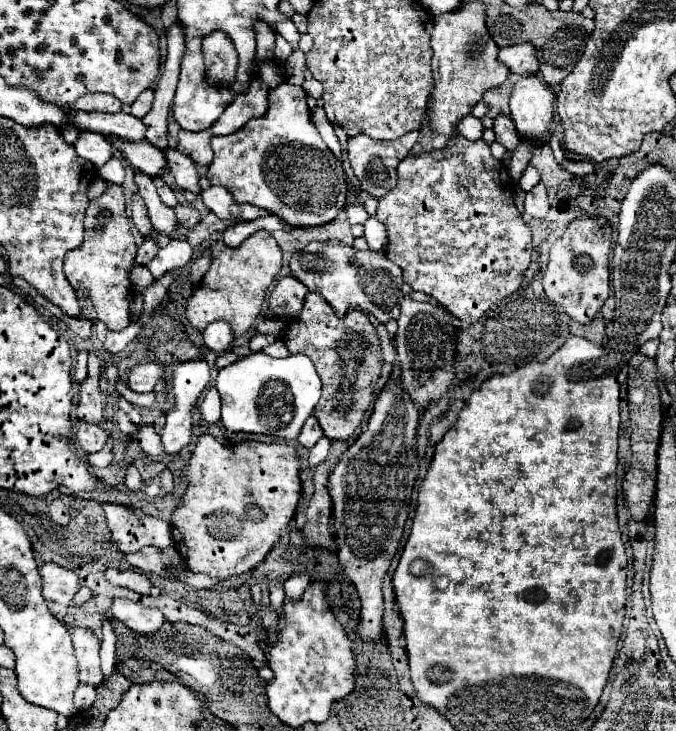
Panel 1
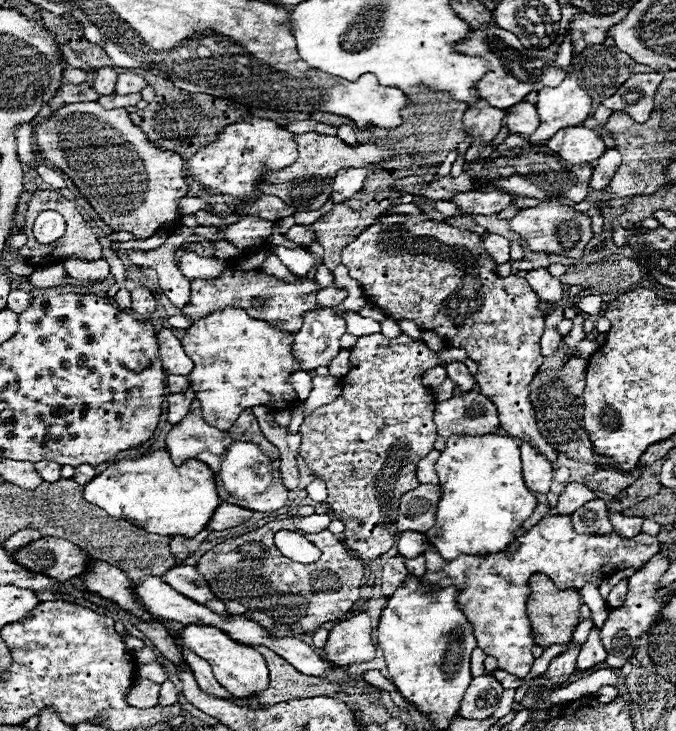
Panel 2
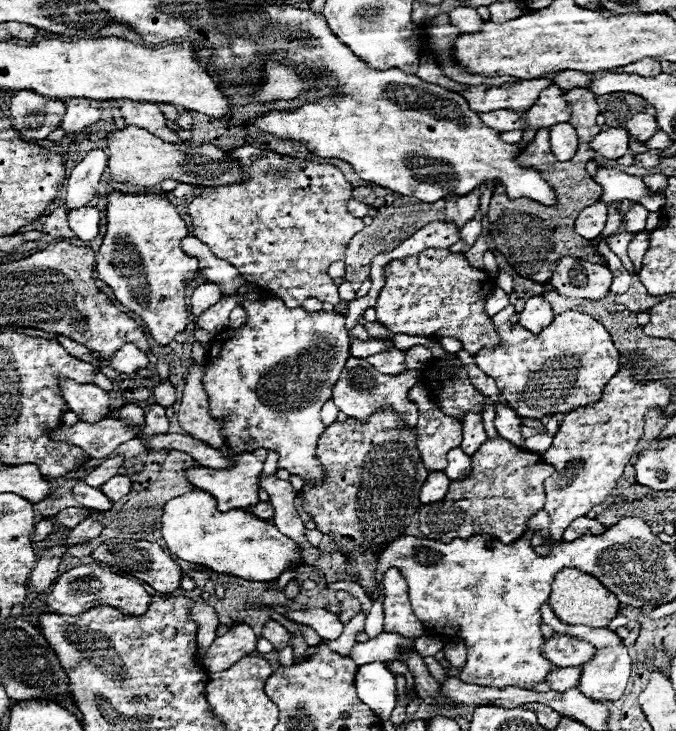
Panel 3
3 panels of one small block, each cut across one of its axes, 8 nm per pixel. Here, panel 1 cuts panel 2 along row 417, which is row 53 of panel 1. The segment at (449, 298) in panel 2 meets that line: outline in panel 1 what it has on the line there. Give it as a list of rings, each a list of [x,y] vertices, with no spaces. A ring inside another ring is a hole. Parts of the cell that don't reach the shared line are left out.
[[[528,42],[500,48],[498,62],[508,66],[508,70],[514,72],[514,74],[534,74],[534,72],[538,72],[538,60],[536,60],[534,46],[528,44]]]

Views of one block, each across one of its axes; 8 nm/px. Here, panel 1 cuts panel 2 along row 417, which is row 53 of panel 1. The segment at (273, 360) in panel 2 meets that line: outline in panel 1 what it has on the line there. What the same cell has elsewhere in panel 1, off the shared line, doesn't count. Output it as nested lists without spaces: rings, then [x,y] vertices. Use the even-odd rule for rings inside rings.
[[[214,30],[202,40],[206,78],[210,86],[230,86],[238,68],[238,52],[226,32]]]

